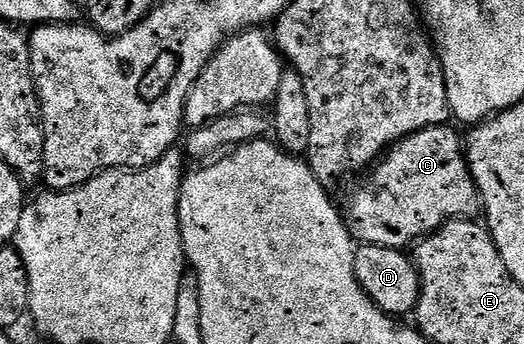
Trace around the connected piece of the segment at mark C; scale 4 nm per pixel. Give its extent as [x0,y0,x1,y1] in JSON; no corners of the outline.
[347,127,483,250]

